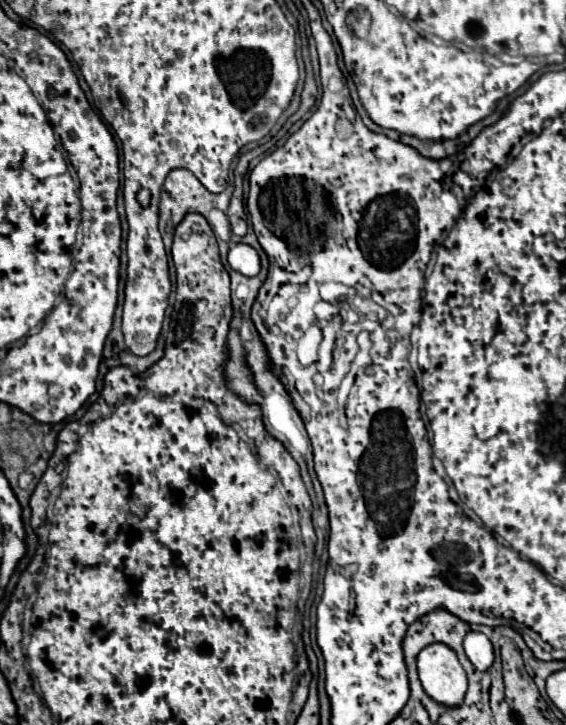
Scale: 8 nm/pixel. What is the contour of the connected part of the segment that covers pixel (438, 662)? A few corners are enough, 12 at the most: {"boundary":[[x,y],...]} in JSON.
{"boundary":[[450,647],[418,655],[418,675],[432,701],[464,703],[468,679]]}

